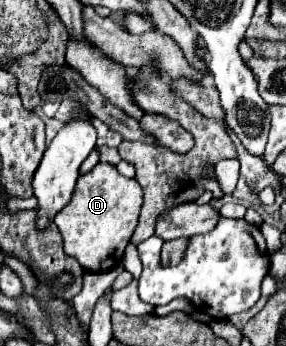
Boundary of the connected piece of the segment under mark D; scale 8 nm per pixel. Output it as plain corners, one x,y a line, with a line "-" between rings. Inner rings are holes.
100,162
92,172
78,178
70,202
56,214
54,222
64,238
64,252
90,272
110,270
120,264
126,244
138,224
142,208
142,186
122,176
116,166

